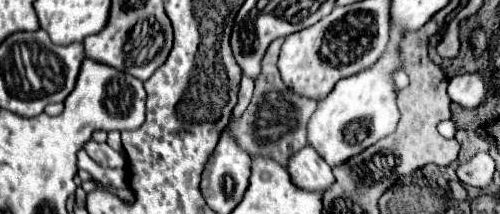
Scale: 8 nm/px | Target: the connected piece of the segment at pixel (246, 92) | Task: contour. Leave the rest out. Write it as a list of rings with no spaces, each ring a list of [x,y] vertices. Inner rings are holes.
[[[242,75],[242,85],[240,85],[240,93],[238,93],[238,105],[234,107],[234,115],[242,115],[252,99],[252,91],[254,91],[254,79]]]

